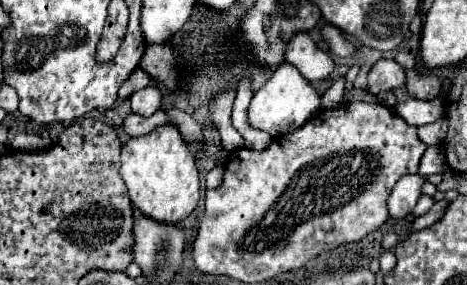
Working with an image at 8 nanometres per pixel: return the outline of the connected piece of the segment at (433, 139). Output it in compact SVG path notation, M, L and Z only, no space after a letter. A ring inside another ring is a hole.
M438 119L438 121L432 123L432 125L420 127L420 139L422 139L426 145L442 143L442 141L444 141L444 135L446 135L446 129L448 129L446 119Z

